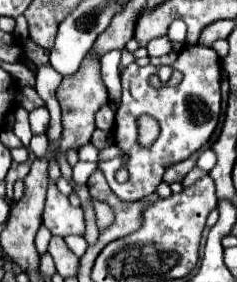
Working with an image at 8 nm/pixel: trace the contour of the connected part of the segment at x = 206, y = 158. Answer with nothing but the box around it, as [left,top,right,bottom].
[197,149,215,171]

